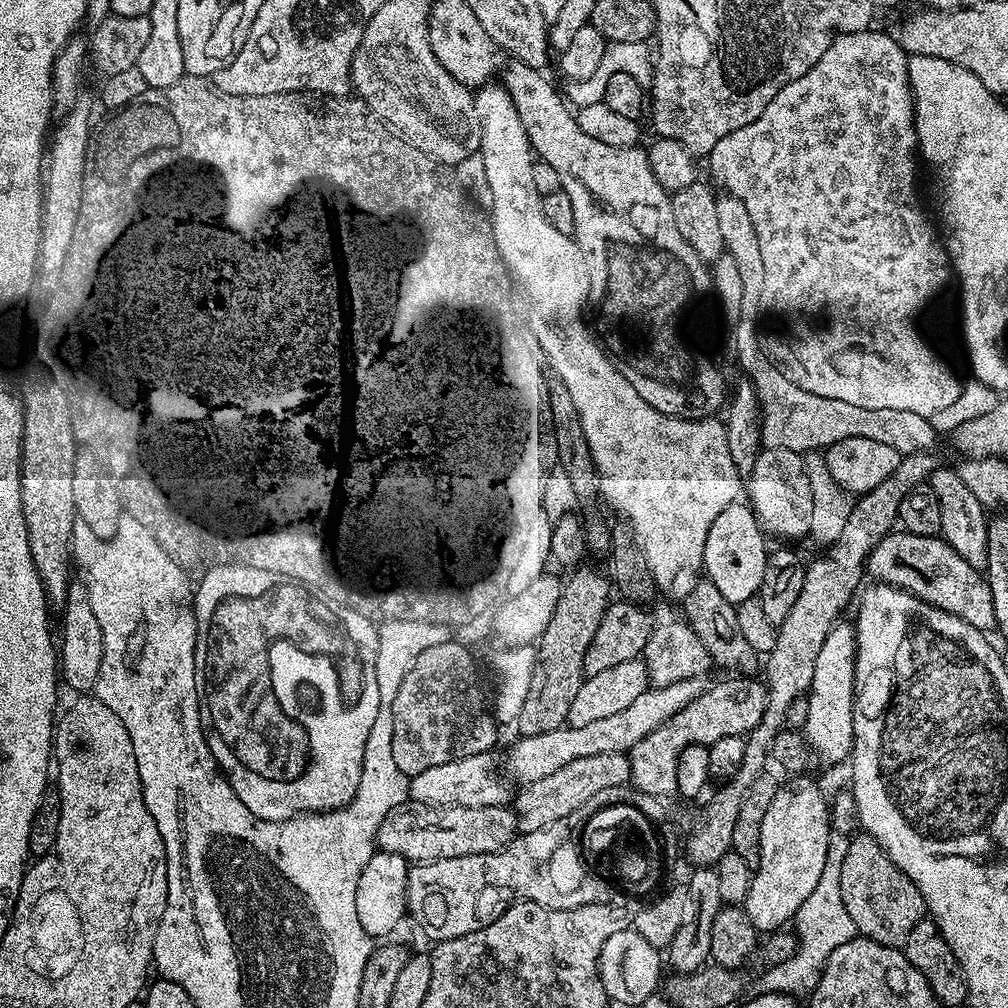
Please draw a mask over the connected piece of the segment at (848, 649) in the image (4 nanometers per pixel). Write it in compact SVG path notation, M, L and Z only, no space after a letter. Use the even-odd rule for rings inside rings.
M837 623L835 630L826 636L826 643L818 654L818 662L814 666L814 682L807 693L810 702L810 714L806 725L806 739L813 753L824 764L840 764L852 754L854 738L854 702L856 701L856 630L851 623Z

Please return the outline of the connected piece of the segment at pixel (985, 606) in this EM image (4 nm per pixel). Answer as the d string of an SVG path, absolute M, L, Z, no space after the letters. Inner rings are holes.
M894 530L868 555L866 572L873 581L893 584L911 592L920 600L946 610L974 626L979 632L996 632L994 598L990 594L985 573L970 566L966 559L955 552L940 536L919 536L913 532Z

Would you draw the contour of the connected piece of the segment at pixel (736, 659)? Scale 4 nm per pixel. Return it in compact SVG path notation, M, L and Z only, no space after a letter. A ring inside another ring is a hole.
M707 578L697 579L695 586L690 590L690 594L683 597L684 604L683 619L692 627L694 634L706 646L708 657L712 659L713 665L718 669L729 668L732 674L752 674L756 668L758 653L746 642L742 635L741 628L738 627L738 614L736 605L727 601L722 596L721 591L714 582Z

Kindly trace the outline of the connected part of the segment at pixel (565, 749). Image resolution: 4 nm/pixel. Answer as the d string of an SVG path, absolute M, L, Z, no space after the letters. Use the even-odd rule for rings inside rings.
M698 676L662 688L650 686L618 714L589 722L586 726L565 726L550 730L547 734L520 736L508 752L508 772L517 780L517 785L523 786L538 782L538 778L546 778L546 774L554 774L554 770L562 770L562 766L570 766L574 758L591 758L593 754L615 752L627 754L634 745L642 742L642 738L646 738L646 734L650 734L650 730L658 730L658 726L674 718L682 706L690 706L694 698L703 694L705 687L705 681Z

